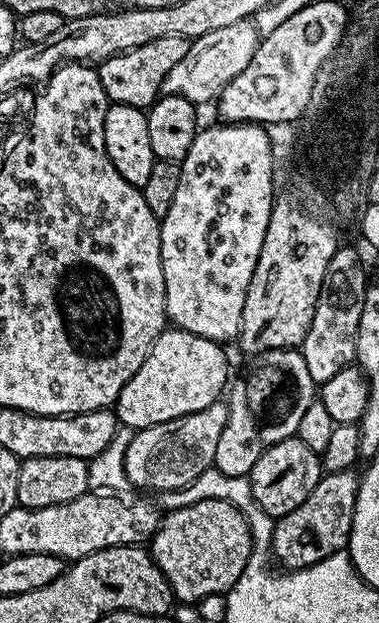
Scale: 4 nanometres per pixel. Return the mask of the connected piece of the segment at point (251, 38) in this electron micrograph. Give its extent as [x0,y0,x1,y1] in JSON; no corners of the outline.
[163,20,261,107]

